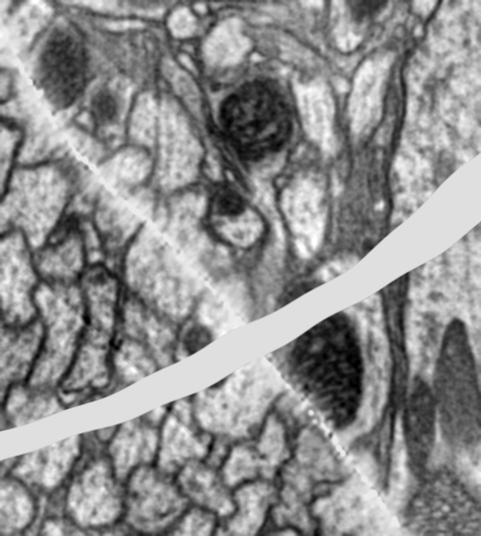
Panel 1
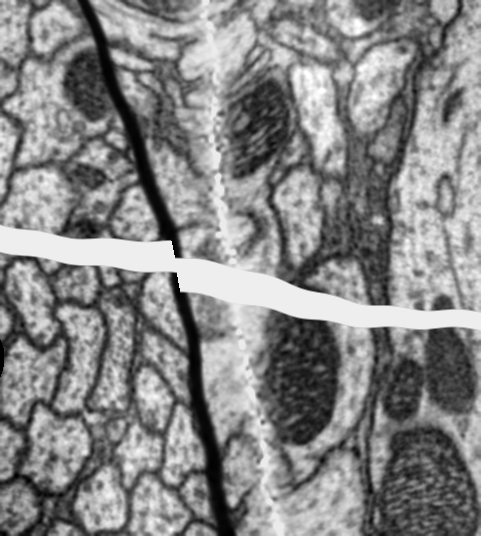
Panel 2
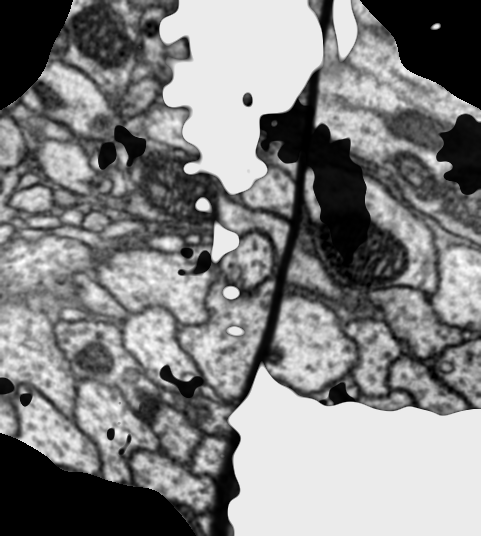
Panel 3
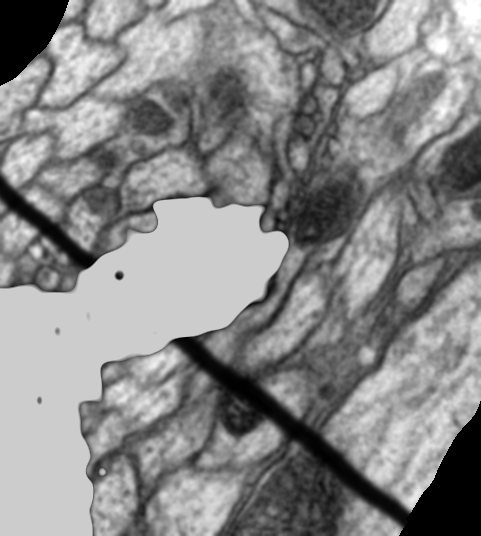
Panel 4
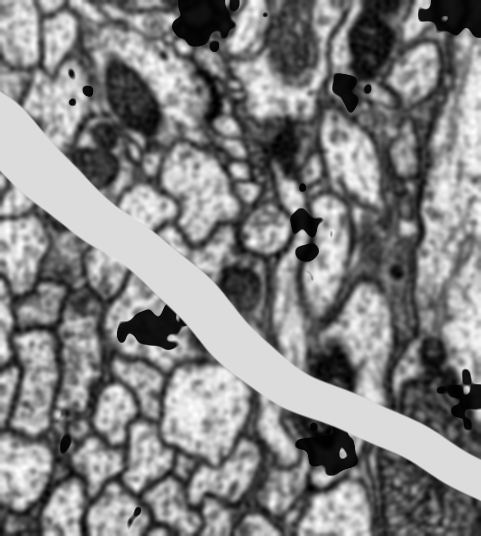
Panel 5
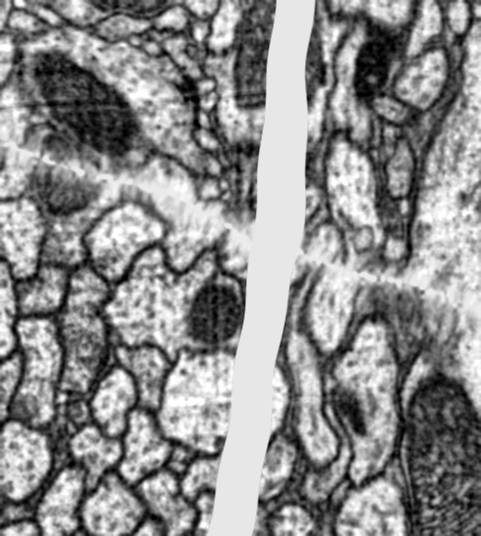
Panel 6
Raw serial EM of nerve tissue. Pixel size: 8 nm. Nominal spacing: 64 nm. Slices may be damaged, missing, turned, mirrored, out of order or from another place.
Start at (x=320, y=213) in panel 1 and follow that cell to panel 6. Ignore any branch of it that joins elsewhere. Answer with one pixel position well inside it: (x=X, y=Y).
(x=330, y=306)

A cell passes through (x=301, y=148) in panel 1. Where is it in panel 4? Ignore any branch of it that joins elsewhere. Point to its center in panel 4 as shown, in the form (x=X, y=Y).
(x=329, y=252)

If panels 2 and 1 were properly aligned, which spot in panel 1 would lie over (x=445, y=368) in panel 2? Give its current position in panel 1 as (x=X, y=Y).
(x=456, y=388)

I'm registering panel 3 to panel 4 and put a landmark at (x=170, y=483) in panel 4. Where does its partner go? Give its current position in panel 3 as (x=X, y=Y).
(x=454, y=313)

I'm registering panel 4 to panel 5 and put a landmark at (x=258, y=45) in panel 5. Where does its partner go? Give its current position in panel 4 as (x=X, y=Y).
(x=371, y=108)

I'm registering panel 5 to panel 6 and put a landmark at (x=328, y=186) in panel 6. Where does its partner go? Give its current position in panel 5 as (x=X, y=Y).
(x=326, y=165)

